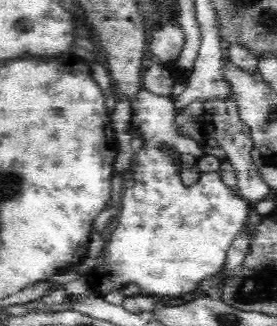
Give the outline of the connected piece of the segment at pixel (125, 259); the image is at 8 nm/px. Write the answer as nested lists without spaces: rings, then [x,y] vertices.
[[[143,88],[136,98],[138,102],[131,104],[132,127],[136,137],[143,138],[144,142],[143,147],[134,157],[131,167],[134,186],[121,192],[122,210],[120,210],[120,218],[117,218],[118,227],[106,241],[104,250],[101,252],[99,268],[96,270],[100,275],[108,274],[102,276],[102,284],[106,280],[108,285],[104,290],[100,290],[100,283],[92,282],[91,289],[96,295],[103,295],[108,292],[120,292],[130,284],[138,284],[146,294],[180,296],[191,291],[204,276],[214,274],[222,266],[221,262],[226,251],[246,226],[247,216],[252,210],[245,199],[223,182],[219,172],[201,172],[196,183],[185,186],[174,159],[164,151],[164,148],[172,148],[179,155],[185,153],[198,157],[203,154],[201,145],[198,145],[196,140],[179,133],[174,123],[176,110],[170,96],[156,94]]]

